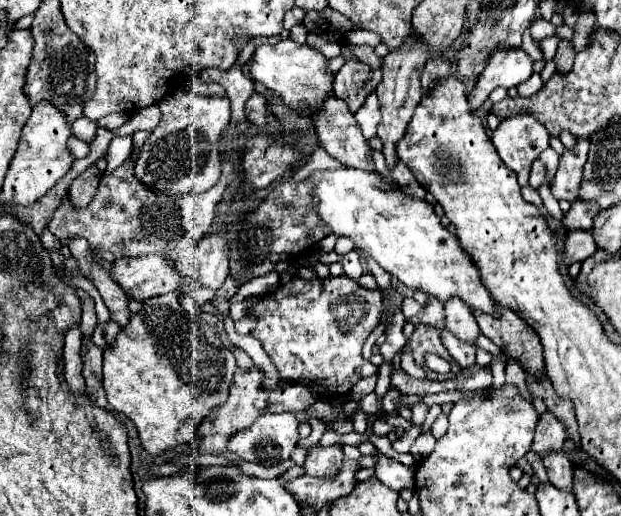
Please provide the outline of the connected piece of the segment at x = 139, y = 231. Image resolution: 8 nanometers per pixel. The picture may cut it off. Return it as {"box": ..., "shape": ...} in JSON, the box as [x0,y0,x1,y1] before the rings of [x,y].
{"box":[49,159,237,281],"shape":[[[127,159],[113,173],[101,175],[95,197],[87,207],[73,207],[71,201],[61,201],[55,209],[49,229],[57,239],[67,241],[73,237],[85,237],[91,249],[103,259],[113,261],[117,257],[139,257],[139,255],[163,255],[173,263],[173,269],[181,273],[187,281],[195,279],[193,253],[195,245],[211,231],[215,209],[237,185],[237,165],[235,161],[225,161],[221,179],[207,193],[185,193],[185,195],[165,195],[147,189],[133,175],[135,159]]]}

